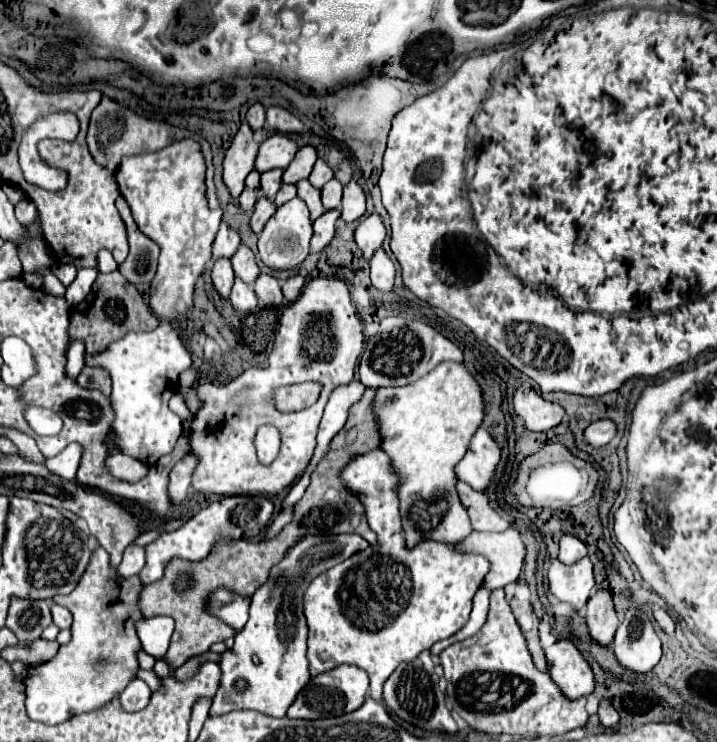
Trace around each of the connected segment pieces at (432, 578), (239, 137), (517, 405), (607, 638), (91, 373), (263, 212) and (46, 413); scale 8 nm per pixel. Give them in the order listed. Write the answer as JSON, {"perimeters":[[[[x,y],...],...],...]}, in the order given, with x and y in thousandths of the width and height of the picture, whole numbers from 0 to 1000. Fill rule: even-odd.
{"perimeters":[[[[536,606],[513,609],[510,615],[497,615],[477,633],[480,652],[494,660],[505,679],[510,682],[510,698],[516,712],[527,720],[527,730],[516,749],[499,752],[499,747],[469,760],[466,765],[441,776],[424,801],[424,830],[430,838],[430,892],[432,911],[466,903],[474,895],[494,895],[516,911],[516,938],[533,943],[533,922],[550,906],[550,898],[580,887],[589,876],[603,873],[605,865],[636,854],[656,830],[658,806],[672,790],[683,757],[661,744],[644,744],[642,730],[583,730],[580,739],[566,739],[566,725],[561,714],[561,695],[555,687],[555,650],[550,628],[544,628],[544,615]]],[[[340,164],[326,183],[315,213],[312,213],[312,248],[318,251],[324,264],[335,264],[340,256],[340,240],[354,226],[354,216],[360,208],[360,194],[351,186],[351,173]]],[[[728,515],[728,520],[717,531],[717,555],[731,566],[731,574],[742,582],[762,582],[778,574],[787,563],[787,553],[781,544],[762,542],[753,536],[739,515]]],[[[834,795],[823,803],[817,838],[828,863],[834,863],[840,871],[848,871],[854,865],[862,846],[862,833],[848,795]]],[[[120,493],[106,512],[109,512],[112,520],[137,523],[137,526],[142,526],[148,534],[153,534],[156,515],[153,515],[153,504],[148,504],[145,496],[126,496],[126,493]]],[[[363,264],[360,272],[357,272],[357,278],[354,278],[354,286],[351,286],[351,299],[349,299],[351,310],[360,315],[382,286],[385,286],[385,275],[377,267]]],[[[39,549],[35,553],[33,561],[36,567],[56,588],[75,588],[81,585],[86,578],[88,569],[85,563],[78,561],[78,555],[73,553],[52,550],[52,549]]]]}

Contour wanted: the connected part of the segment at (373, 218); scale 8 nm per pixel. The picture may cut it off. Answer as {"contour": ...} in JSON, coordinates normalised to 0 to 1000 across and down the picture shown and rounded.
{"contour":[[[527,286],[508,291],[497,307],[497,329],[505,337],[508,348],[516,350],[522,337],[527,337],[533,332],[533,323],[538,318],[538,305],[530,294]]]}

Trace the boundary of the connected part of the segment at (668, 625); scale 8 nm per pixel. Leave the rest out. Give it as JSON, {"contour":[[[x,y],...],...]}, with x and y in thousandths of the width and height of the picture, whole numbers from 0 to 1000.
{"contour":[[[915,819],[909,830],[912,830],[912,836],[918,838],[918,844],[921,844],[932,857],[937,857],[937,854],[940,854],[940,849],[943,849],[943,836],[940,836],[929,822]]]}

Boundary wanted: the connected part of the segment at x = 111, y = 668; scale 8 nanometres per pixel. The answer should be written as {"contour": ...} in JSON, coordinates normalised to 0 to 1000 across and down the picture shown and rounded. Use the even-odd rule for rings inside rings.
{"contour":[[[137,736],[128,744],[128,752],[114,774],[114,782],[109,782],[109,790],[95,803],[73,806],[75,811],[92,817],[100,827],[100,863],[81,873],[81,881],[61,892],[56,900],[42,900],[39,911],[33,914],[36,922],[36,960],[45,970],[59,976],[84,976],[95,970],[103,962],[137,957],[148,946],[153,946],[162,935],[167,935],[176,922],[190,911],[192,892],[190,892],[190,876],[195,873],[195,863],[187,849],[187,838],[198,833],[192,822],[192,803],[195,803],[198,787],[192,776],[173,782],[165,779],[162,768],[151,760],[151,744]]]}

